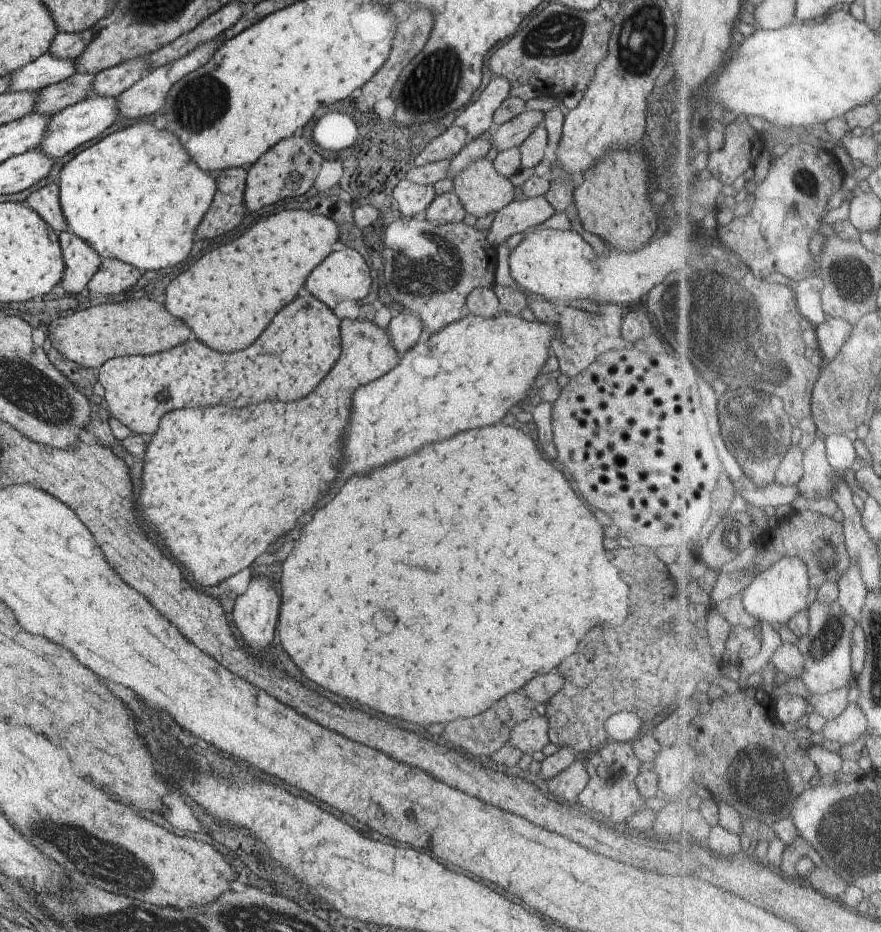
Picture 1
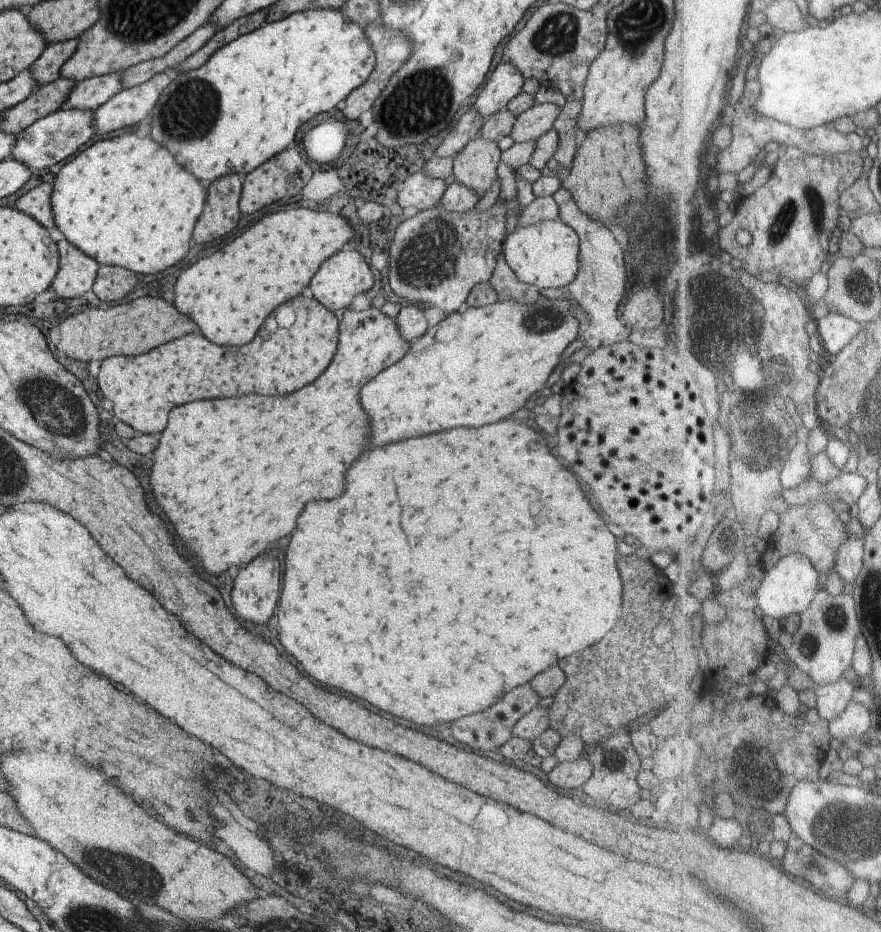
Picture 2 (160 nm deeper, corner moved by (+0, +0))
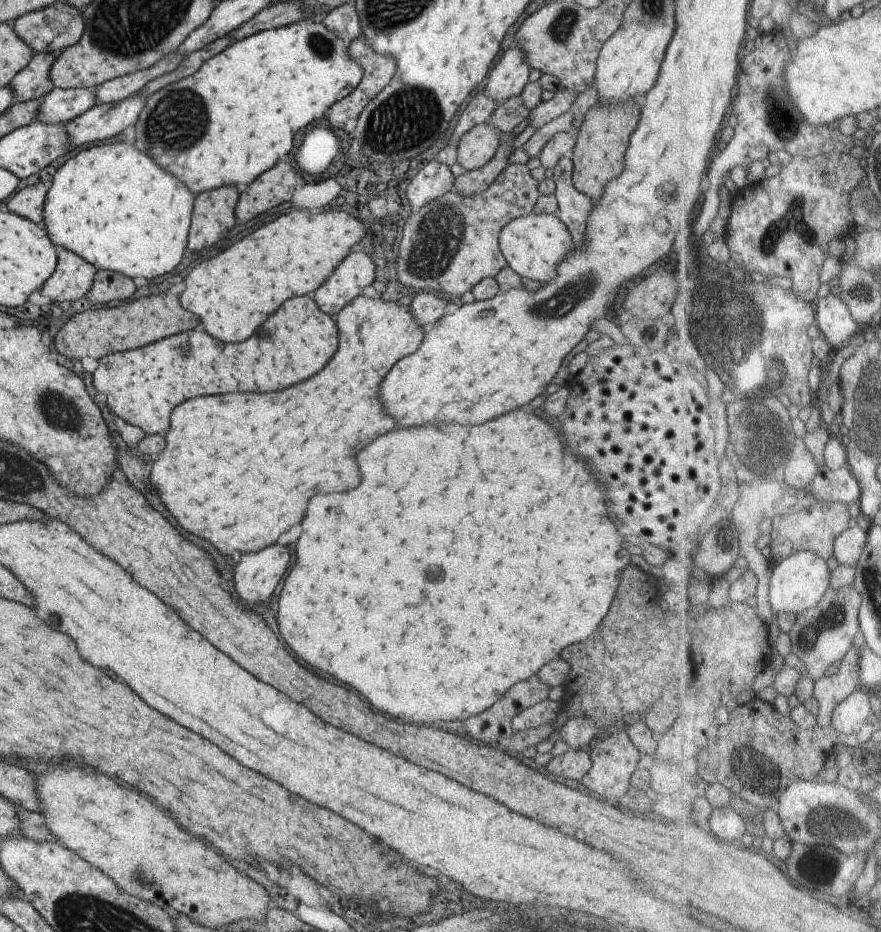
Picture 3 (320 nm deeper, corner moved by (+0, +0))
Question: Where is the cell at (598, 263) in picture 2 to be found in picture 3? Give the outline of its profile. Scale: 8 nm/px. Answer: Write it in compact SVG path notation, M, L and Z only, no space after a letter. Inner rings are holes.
M561 157L553 167L552 179L555 189L556 209L554 215L562 222L570 234L573 250L582 243L587 213L594 202L591 197L579 192L572 183L572 159Z

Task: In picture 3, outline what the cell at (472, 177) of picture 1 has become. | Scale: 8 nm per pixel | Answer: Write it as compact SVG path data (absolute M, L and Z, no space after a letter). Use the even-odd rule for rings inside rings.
M490 121L476 124L461 135L456 147L456 162L465 170L482 167L494 155L503 133Z

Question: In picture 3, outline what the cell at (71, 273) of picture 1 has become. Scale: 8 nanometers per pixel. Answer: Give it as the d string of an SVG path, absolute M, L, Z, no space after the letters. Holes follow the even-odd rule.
M56 247L56 269L38 291L51 303L77 300L89 290L95 271L76 254Z

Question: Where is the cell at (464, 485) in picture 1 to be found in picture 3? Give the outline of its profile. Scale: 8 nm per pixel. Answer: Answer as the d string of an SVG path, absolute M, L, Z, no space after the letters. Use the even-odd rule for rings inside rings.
M511 410L499 418L493 418L489 422L477 424L477 426L457 426L457 424L423 424L423 426L413 426L413 428L399 428L393 432L387 432L379 438L375 438L371 444L367 444L359 454L357 454L357 464L361 470L361 482L357 488L353 488L351 492L343 492L343 494L315 494L305 510L305 516L301 520L301 534L297 538L297 548L295 548L295 564L291 566L291 570L287 572L281 592L279 592L279 610L277 610L277 622L279 622L279 634L281 640L285 642L285 646L297 654L299 658L303 658L307 664L311 664L313 668L327 672L329 676L337 678L343 684L349 684L351 688L355 688L361 696L365 696L369 700L369 704L385 714L391 714L395 718L401 718L405 722L419 722L419 724L431 724L431 722L440 722L442 725L449 720L464 721L467 717L483 712L494 702L497 702L503 693L516 682L524 681L526 678L533 676L551 659L557 657L559 652L569 646L569 644L577 644L581 640L589 637L592 630L595 630L596 624L603 618L604 612L607 610L607 602L611 602L611 598L615 596L615 590L619 586L619 574L629 565L629 554L622 554L625 542L622 535L615 528L611 516L608 514L605 502L604 489L599 484L600 479L594 475L589 469L585 460L576 456L559 441L557 431L551 424L545 420L535 416L535 414L527 414L523 410Z

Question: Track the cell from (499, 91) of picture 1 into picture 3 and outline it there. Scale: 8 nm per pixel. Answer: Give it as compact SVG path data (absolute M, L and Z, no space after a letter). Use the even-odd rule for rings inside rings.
M516 43L511 44L489 70L483 93L497 104L519 95L527 84L529 69L522 48Z

